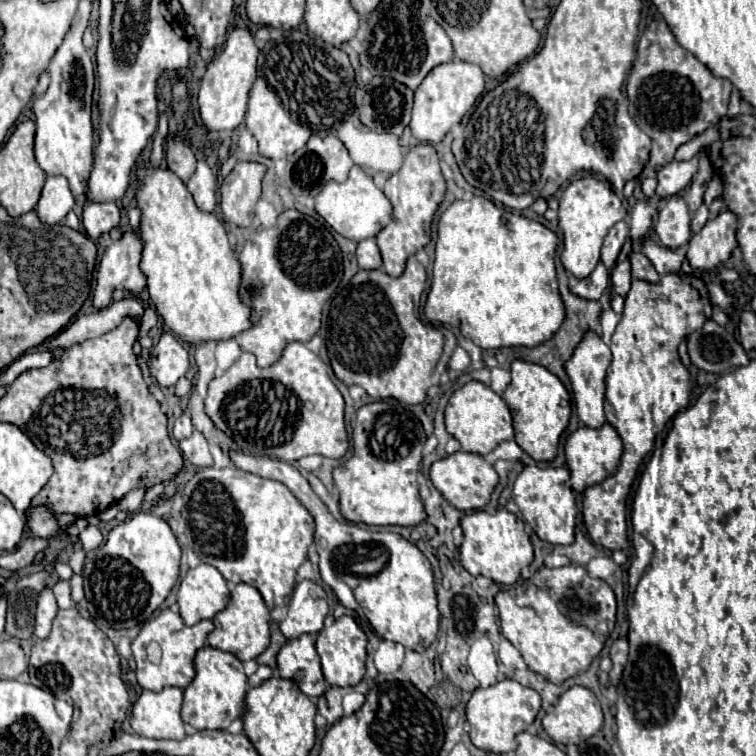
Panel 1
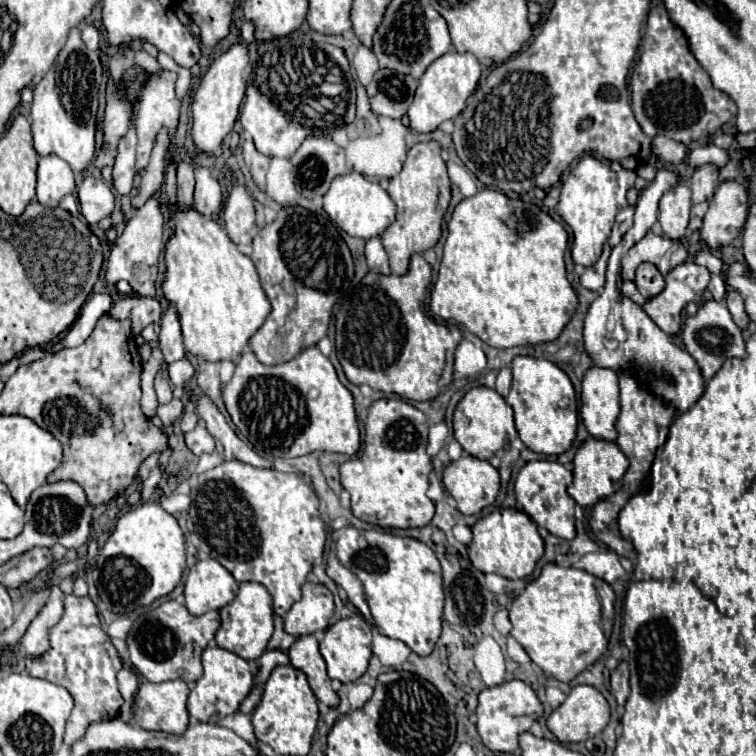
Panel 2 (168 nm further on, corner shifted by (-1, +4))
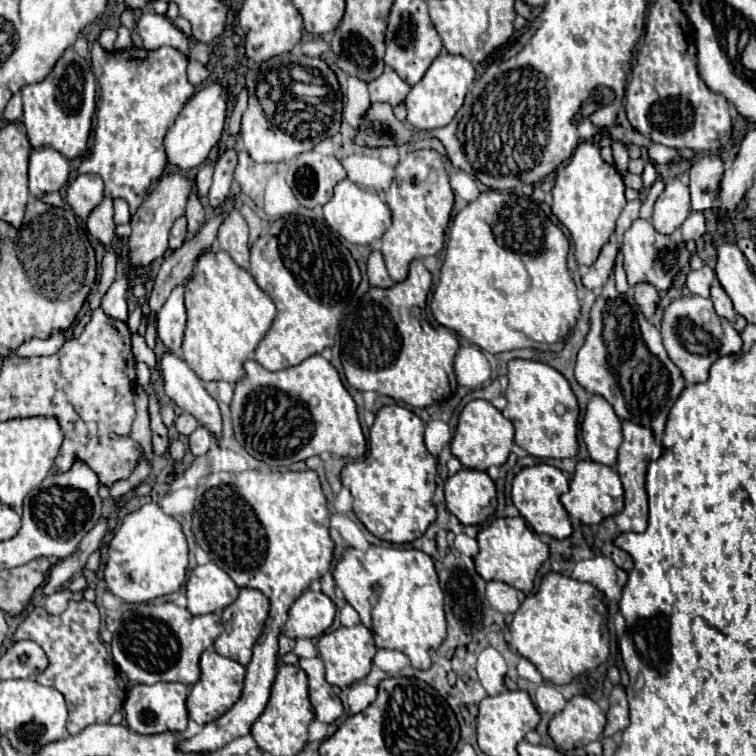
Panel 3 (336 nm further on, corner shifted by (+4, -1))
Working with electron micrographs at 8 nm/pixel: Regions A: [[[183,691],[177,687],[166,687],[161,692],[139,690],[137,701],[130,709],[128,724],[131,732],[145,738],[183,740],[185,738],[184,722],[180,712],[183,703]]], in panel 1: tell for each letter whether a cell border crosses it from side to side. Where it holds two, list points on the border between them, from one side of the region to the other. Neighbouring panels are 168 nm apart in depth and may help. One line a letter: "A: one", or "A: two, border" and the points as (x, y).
A: one

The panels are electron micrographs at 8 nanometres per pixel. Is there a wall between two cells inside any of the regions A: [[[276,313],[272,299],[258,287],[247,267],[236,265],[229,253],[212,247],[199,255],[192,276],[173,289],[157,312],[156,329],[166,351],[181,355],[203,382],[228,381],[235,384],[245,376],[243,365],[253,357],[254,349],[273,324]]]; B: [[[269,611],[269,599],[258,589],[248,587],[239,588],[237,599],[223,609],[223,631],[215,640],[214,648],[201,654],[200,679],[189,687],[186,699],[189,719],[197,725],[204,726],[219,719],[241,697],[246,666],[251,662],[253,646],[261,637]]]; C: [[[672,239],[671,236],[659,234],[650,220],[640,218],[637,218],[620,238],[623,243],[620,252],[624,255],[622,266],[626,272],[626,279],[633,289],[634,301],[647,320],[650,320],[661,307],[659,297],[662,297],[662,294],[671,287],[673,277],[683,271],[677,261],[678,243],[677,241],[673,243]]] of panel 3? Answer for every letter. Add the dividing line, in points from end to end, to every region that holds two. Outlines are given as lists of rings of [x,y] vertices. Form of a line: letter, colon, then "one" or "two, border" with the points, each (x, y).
A: two, border (184, 284), (183, 306), (185, 309), (185, 326), (181, 341), (181, 354)
B: two, border (212, 649), (229, 658), (245, 666)
C: two, border (632, 288), (639, 281), (645, 280), (650, 282), (661, 294)

